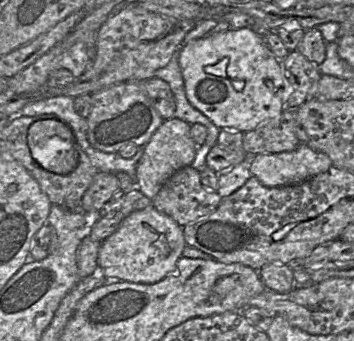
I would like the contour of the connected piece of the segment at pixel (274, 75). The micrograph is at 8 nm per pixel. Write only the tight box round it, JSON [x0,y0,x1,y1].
[179,27,292,132]

